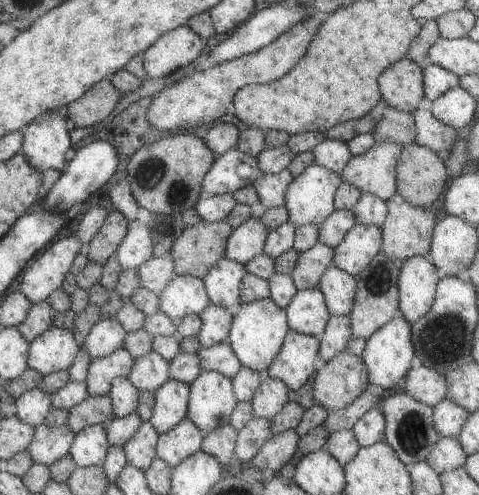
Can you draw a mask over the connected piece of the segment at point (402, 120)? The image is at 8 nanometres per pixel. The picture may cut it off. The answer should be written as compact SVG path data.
M386 106L371 133L374 142L397 142L401 146L409 146L414 142L415 134L412 113Z

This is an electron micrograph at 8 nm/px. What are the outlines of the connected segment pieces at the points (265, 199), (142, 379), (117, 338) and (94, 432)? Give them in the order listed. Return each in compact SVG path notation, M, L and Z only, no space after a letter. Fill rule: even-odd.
M285 168L277 173L263 173L250 184L257 193L258 202L265 208L283 206L287 186L293 180Z
M150 350L133 361L126 377L138 391L154 392L169 379L168 362Z
M114 318L99 319L91 326L81 348L89 353L89 358L101 358L122 347L125 333L121 324Z
M93 425L80 430L71 442L67 454L76 467L101 465L107 448L104 425Z

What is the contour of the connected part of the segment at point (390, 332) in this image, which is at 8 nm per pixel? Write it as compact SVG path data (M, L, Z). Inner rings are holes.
M397 312L389 322L380 326L371 336L366 338L363 352L361 352L359 358L365 365L369 384L375 384L389 390L405 378L405 374L412 367L411 360L414 357L410 326L411 324L402 317L402 314Z

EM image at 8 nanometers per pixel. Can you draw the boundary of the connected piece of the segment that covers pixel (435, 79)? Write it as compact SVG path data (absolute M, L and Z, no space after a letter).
M424 63L422 67L423 98L417 106L417 110L428 110L429 104L441 96L443 92L458 86L459 77L440 66Z

